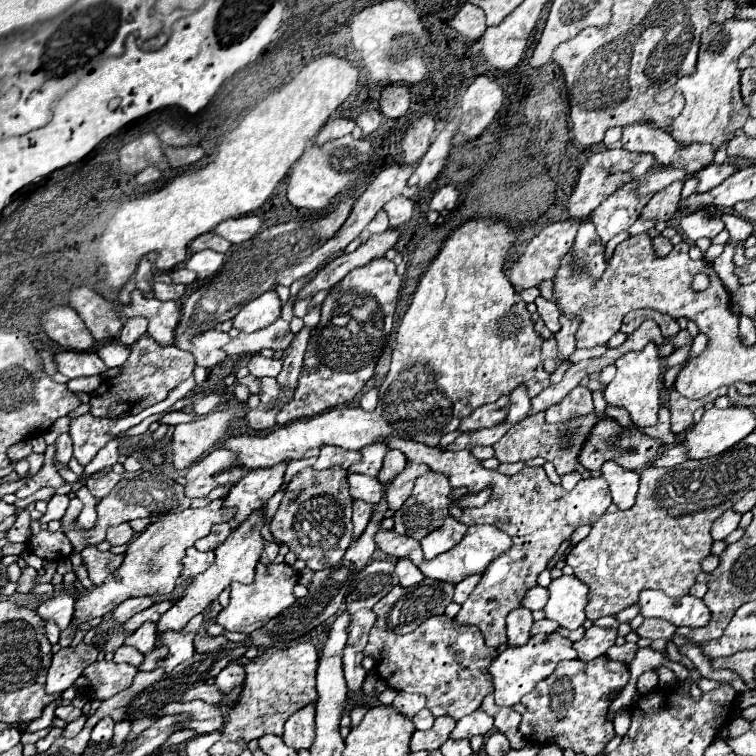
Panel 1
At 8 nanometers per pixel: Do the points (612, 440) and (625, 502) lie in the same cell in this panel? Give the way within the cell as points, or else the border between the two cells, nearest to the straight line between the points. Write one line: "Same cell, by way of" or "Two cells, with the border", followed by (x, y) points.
Two cells, with the border (601, 469), (606, 461), (613, 461), (620, 465), (620, 467), (639, 474)

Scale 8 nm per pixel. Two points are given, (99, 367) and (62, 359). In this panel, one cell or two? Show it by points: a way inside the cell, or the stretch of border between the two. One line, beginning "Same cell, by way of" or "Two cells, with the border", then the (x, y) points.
Same cell, by way of (97, 361)

